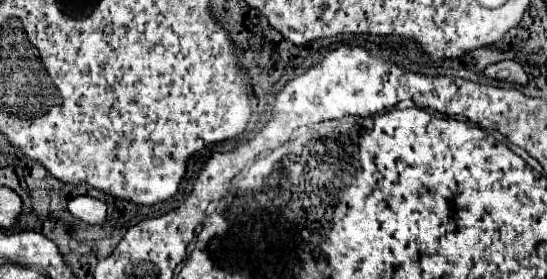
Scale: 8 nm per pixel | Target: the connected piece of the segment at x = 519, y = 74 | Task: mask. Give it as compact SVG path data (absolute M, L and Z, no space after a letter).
M499 61L499 63L493 63L483 73L487 77L491 77L491 79L503 79L503 81L509 81L509 83L527 85L527 75L525 75L523 67L519 63L515 63L515 61Z

